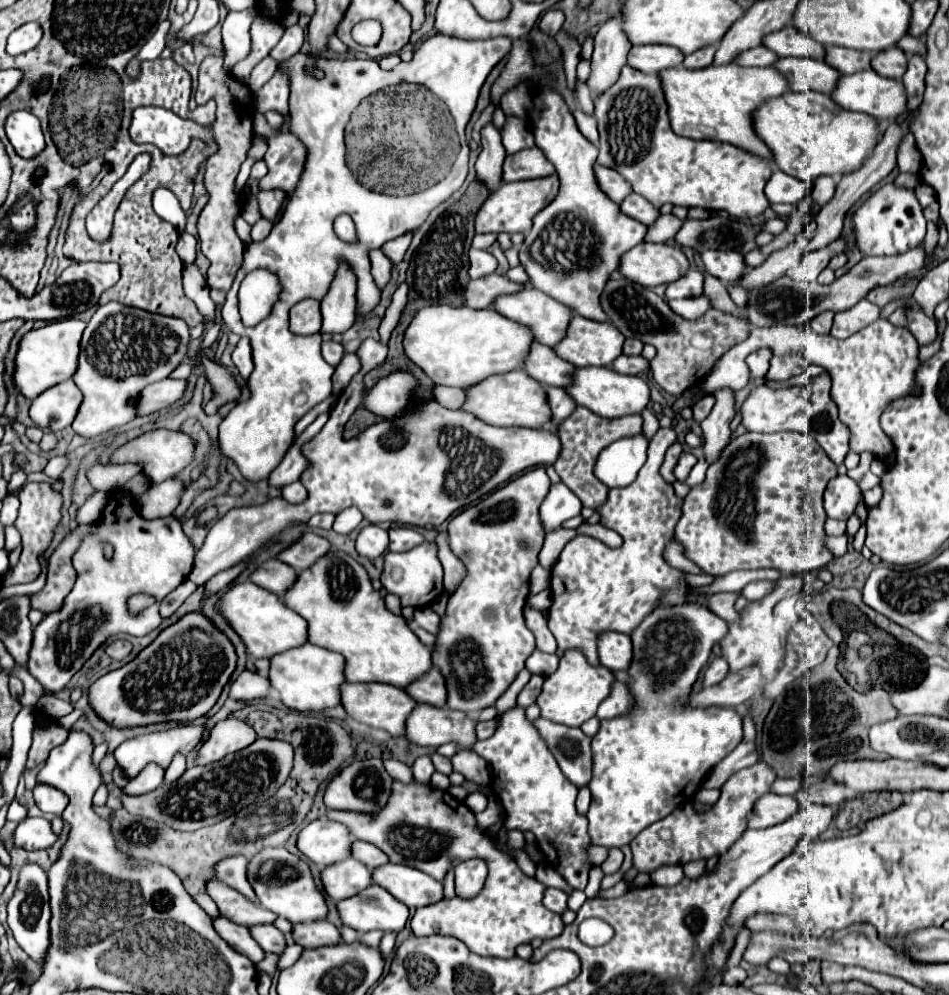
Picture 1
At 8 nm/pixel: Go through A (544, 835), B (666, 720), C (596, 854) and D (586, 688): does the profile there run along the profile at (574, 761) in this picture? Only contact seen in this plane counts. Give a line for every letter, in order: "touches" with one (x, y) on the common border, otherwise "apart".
A: touches (554, 756)
B: touches (593, 761)
C: apart
D: touches (559, 722)

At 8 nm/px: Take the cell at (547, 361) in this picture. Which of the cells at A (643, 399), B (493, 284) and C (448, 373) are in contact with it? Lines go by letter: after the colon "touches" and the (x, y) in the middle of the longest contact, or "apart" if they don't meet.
A: touches (572, 379)
B: apart
C: touches (527, 354)

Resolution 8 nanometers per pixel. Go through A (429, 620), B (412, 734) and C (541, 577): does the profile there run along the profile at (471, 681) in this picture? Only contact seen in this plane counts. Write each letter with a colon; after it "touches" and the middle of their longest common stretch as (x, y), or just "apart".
A: touches (439, 626)
B: touches (459, 710)
C: touches (529, 578)

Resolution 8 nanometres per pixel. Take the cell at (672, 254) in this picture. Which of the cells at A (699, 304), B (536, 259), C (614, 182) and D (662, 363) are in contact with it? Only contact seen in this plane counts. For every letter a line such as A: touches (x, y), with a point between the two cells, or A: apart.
A: apart
B: touches (626, 251)
C: apart
D: touches (638, 282)

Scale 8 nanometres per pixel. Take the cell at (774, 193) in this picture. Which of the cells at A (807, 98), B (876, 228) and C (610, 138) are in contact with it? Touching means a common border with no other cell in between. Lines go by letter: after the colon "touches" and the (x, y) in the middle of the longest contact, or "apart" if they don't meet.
A: touches (793, 175)
B: apart
C: touches (764, 187)

